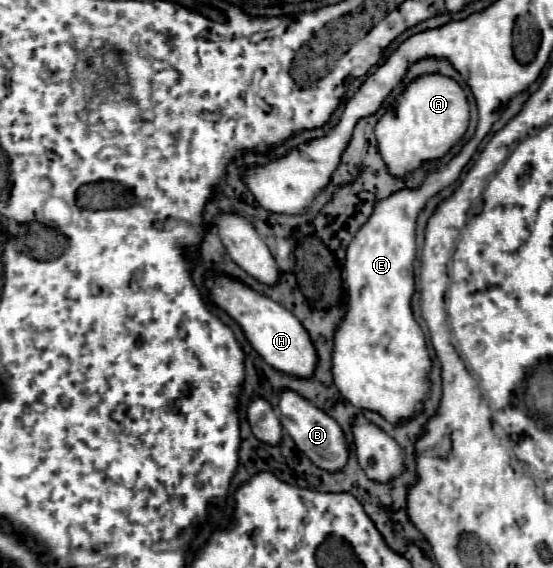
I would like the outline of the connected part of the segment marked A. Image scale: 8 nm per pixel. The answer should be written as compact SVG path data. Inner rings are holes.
M424 74L412 80L396 98L392 110L386 110L376 122L374 134L380 154L394 176L416 170L424 160L444 156L466 132L470 108L462 86L442 74Z

